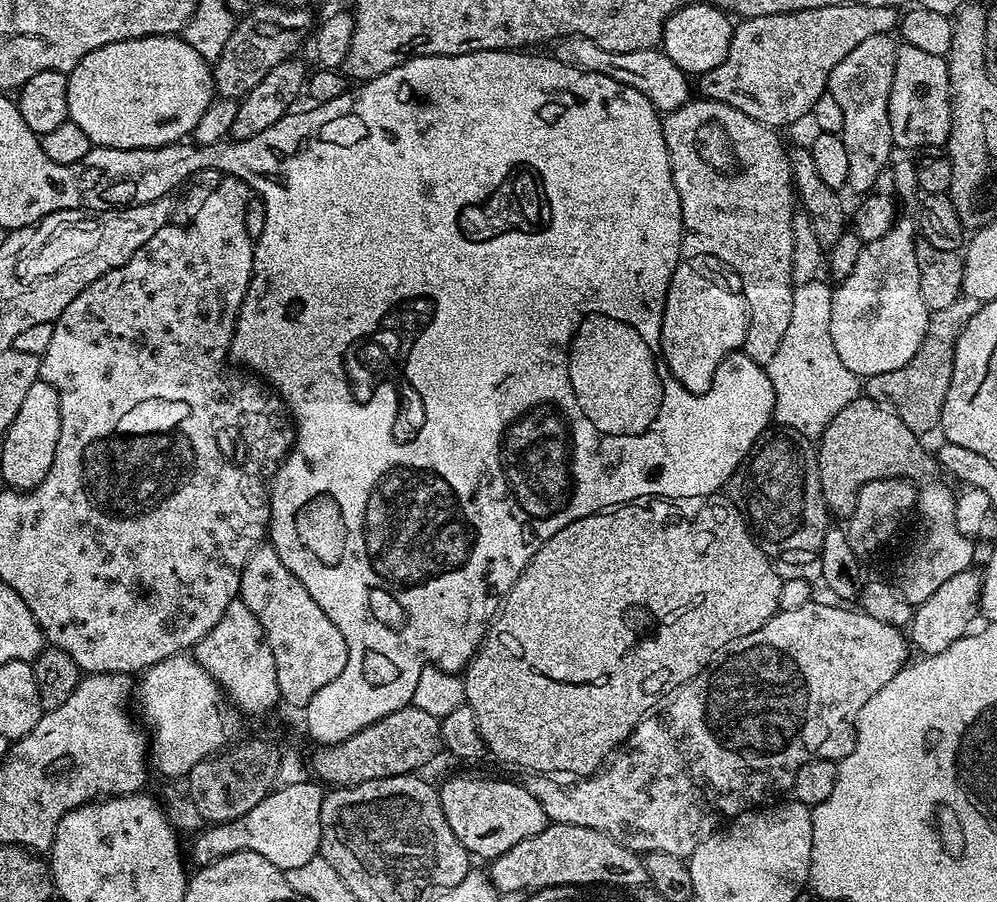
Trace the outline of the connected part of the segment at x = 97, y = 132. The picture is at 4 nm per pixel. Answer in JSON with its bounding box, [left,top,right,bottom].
[67,35,214,148]

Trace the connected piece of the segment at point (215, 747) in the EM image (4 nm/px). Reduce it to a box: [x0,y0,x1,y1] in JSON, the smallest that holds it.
[138,655,241,777]

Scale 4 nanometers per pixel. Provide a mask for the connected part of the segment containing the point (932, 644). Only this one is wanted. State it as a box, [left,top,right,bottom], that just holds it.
[910,570,981,656]

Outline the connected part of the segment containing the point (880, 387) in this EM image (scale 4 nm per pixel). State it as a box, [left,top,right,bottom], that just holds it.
[863,294,981,434]

